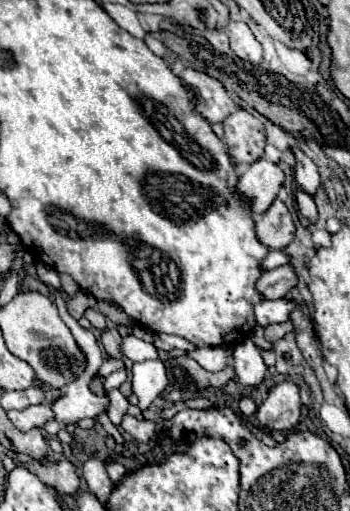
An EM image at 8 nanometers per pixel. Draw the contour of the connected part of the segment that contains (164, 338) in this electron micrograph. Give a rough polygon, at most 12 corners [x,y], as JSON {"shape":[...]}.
{"shape":[[155,335],[155,345],[163,351],[195,351],[191,341],[167,335]]}

